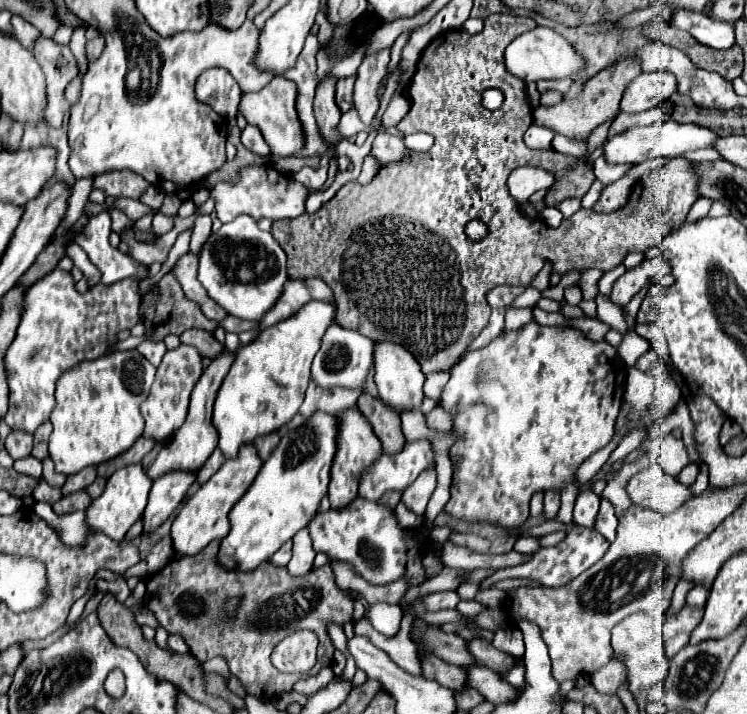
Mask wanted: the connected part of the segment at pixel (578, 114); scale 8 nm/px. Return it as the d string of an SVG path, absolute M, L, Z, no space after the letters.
M625 53L625 55L617 57L609 67L605 67L597 75L593 75L585 83L583 93L575 101L561 101L555 107L541 107L539 105L533 111L533 121L537 125L549 127L557 133L563 133L565 137L589 137L591 131L599 123L603 123L607 119L613 119L617 115L619 101L621 101L621 95L623 95L627 83L631 79L635 79L639 73L641 73L641 69L639 69L639 61L635 61L635 53Z

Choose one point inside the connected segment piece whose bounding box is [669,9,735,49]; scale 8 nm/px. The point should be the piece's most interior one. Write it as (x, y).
(718, 35)

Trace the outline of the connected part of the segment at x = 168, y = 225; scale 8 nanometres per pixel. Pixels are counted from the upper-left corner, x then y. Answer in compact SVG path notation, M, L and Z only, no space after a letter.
M157 213L155 217L153 217L153 229L155 229L155 233L157 235L163 235L163 233L167 233L167 231L171 231L173 227L175 227L175 215L173 217L167 217L167 215L163 215L163 213Z

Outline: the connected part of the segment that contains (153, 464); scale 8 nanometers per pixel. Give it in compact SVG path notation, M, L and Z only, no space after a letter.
M223 351L203 371L199 385L195 385L195 393L191 393L191 405L189 405L187 421L167 441L157 443L151 449L151 453L147 453L147 457L143 457L141 465L147 473L147 477L157 479L157 477L171 473L171 471L193 471L195 473L197 467L201 467L209 459L209 455L217 447L217 429L213 427L213 421L211 421L213 401L215 401L215 395L217 395L217 389L219 389L223 377L227 375L227 371L231 367L231 361L233 361L233 353Z

